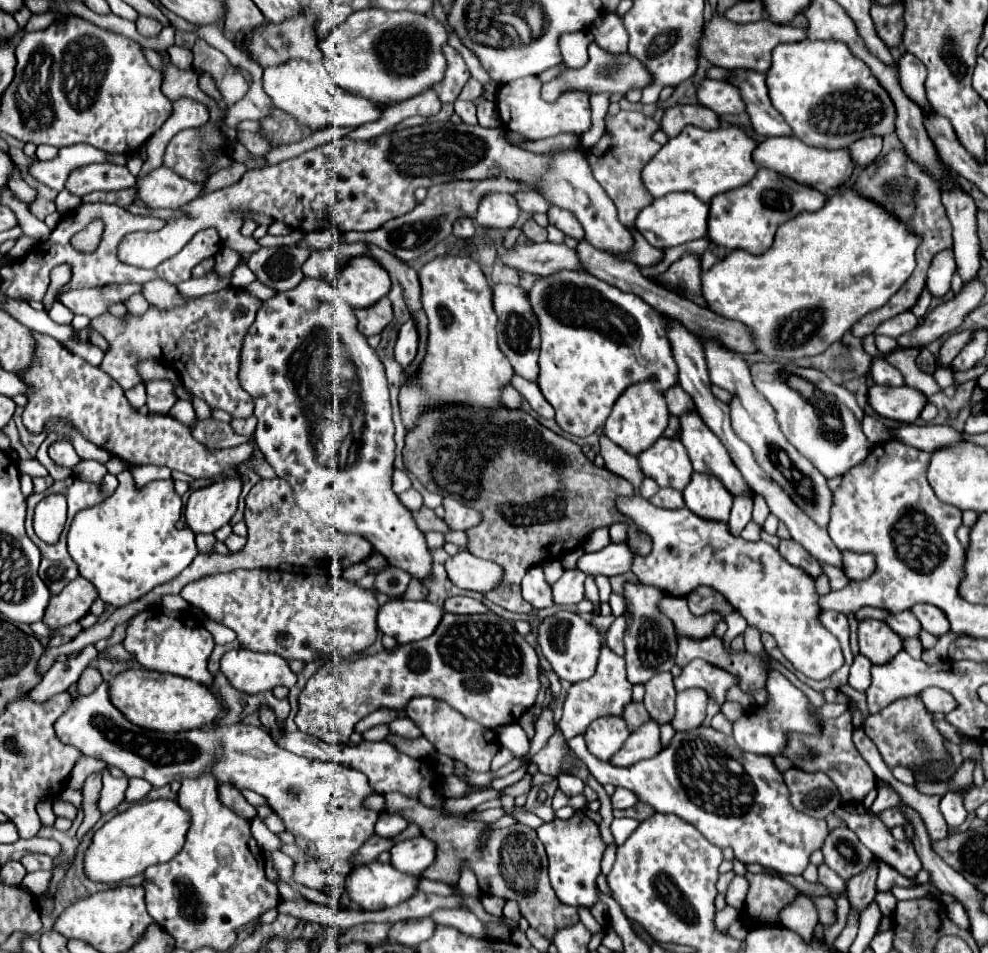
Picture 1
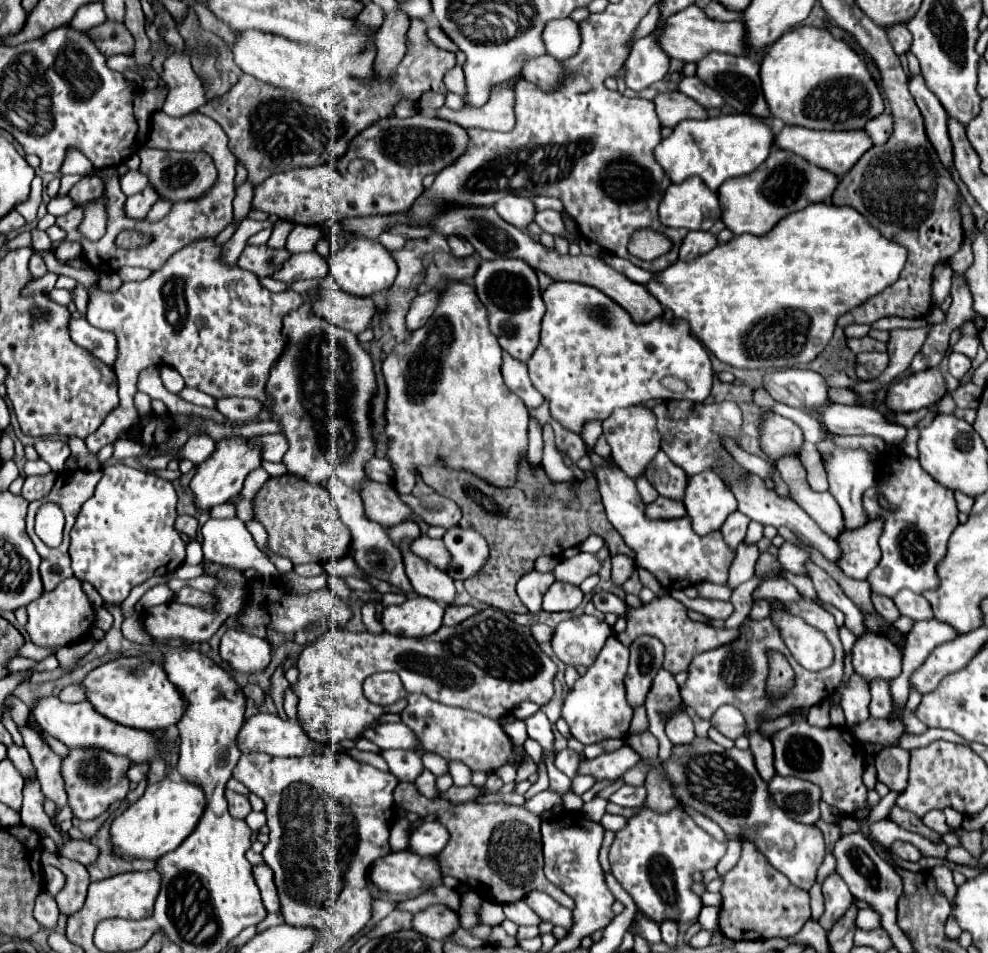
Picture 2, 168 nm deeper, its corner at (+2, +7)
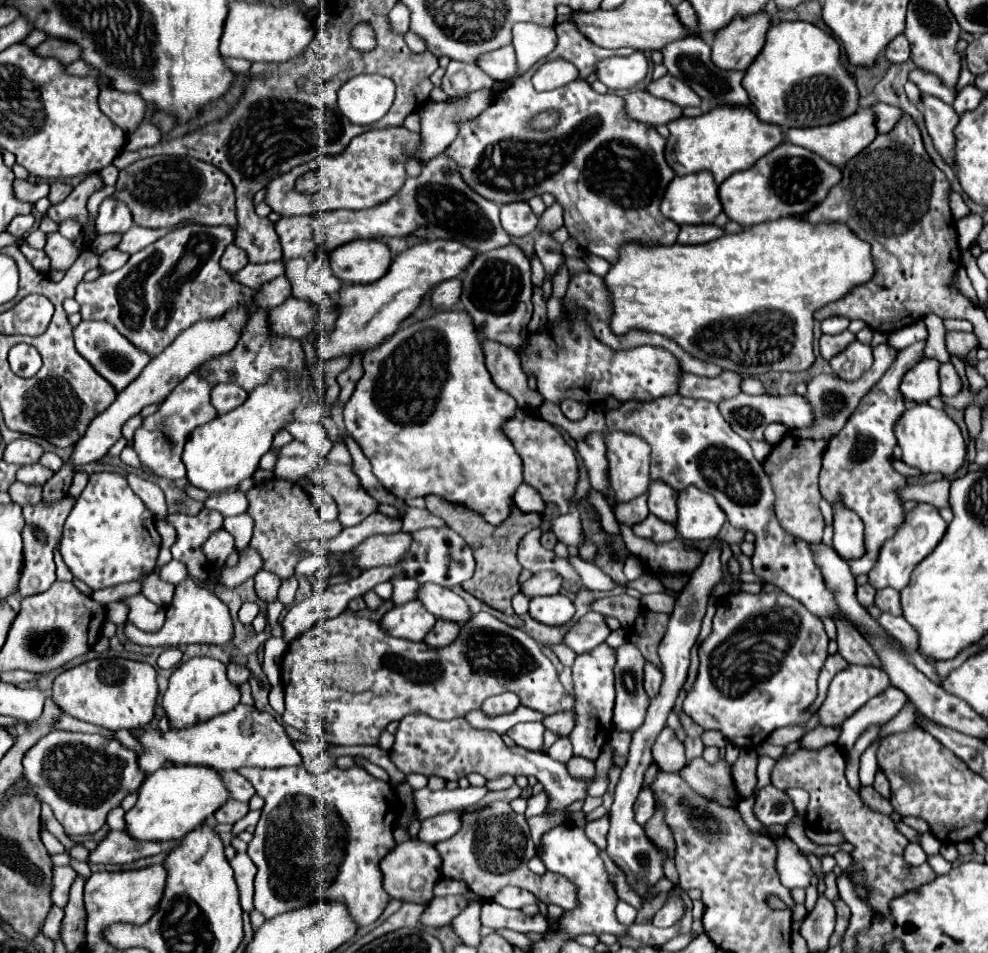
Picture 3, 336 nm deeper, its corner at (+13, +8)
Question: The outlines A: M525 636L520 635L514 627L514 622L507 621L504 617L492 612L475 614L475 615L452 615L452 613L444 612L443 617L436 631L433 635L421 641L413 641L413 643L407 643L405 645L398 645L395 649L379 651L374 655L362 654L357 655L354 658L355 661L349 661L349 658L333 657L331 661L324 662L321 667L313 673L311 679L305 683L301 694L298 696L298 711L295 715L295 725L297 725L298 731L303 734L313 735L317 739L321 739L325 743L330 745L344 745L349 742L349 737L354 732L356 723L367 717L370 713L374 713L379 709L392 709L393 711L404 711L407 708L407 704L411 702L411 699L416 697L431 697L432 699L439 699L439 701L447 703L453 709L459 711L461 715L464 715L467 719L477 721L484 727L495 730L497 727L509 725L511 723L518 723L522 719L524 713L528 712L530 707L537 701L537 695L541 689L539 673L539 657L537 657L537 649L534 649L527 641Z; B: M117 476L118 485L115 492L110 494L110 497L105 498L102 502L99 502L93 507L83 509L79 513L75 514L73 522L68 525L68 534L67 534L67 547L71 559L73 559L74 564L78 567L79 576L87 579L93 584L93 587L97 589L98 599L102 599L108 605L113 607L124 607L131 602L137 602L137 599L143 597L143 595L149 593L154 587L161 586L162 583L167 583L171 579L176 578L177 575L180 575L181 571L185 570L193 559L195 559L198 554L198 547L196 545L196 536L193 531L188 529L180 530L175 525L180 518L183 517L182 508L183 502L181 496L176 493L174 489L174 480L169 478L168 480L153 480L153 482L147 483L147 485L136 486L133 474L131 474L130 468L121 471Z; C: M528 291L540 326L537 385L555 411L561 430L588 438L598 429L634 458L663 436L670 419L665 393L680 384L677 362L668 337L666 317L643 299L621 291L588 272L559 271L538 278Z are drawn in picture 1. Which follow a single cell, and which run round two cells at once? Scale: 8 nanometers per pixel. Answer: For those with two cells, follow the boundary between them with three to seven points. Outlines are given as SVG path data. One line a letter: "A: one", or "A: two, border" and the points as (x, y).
A: one
B: one
C: two, border (664, 393), (651, 379), (642, 380), (629, 386), (615, 401), (603, 423), (602, 429)

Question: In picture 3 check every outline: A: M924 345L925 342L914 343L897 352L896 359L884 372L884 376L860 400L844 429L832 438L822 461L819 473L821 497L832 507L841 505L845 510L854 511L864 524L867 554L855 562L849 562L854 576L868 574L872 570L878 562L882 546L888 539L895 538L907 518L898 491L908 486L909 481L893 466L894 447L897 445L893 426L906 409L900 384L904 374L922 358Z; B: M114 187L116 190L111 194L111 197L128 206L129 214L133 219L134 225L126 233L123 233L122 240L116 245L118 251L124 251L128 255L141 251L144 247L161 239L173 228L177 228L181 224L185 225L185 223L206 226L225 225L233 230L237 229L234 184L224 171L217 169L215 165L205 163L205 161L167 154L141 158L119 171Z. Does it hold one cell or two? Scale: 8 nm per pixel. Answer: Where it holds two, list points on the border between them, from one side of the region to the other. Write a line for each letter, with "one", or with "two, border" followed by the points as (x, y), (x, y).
A: one
B: two, border (134, 225), (149, 229), (161, 229), (163, 227), (171, 229)

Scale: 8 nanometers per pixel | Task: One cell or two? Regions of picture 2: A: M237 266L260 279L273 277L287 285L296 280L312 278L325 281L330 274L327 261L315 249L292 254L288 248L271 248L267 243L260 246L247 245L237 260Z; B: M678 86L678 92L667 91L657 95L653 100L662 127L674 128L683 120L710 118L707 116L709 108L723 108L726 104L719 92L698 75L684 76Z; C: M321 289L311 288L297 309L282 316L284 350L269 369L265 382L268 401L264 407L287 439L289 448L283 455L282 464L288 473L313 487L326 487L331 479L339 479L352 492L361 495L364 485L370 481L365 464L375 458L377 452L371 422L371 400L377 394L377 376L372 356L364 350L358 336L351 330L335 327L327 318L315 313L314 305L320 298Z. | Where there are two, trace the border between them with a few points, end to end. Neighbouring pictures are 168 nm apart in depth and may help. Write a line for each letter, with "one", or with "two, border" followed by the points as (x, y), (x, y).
A: two, border (292, 254), (277, 272), (271, 276)
B: two, border (679, 91), (695, 99), (707, 109)
C: one

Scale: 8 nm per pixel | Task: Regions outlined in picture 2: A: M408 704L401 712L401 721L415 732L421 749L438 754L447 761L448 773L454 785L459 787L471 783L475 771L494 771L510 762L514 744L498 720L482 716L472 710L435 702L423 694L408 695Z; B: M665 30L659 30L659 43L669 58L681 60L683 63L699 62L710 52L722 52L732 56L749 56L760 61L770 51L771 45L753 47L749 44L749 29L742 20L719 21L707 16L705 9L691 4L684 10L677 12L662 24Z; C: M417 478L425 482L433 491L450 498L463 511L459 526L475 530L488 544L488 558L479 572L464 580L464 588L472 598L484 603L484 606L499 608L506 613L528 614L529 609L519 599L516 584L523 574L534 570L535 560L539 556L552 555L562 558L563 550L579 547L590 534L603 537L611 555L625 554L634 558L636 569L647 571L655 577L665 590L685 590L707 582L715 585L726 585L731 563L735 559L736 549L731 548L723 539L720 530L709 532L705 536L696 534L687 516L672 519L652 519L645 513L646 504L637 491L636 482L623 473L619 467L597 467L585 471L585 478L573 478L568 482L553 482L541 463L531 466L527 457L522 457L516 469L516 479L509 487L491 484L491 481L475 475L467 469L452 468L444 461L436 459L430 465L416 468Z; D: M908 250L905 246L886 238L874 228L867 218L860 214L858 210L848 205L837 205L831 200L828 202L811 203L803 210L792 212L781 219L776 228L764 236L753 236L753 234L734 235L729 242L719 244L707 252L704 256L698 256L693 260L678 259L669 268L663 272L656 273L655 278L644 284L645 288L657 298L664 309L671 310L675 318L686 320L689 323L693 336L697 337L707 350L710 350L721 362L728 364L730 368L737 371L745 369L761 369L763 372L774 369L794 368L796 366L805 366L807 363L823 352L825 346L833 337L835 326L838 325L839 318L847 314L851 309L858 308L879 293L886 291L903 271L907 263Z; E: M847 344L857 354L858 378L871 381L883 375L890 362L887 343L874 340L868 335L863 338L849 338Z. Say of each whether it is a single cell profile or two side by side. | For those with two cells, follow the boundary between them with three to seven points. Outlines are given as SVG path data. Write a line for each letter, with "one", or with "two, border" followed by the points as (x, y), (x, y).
A: two, border (447, 761), (449, 759), (460, 759), (473, 771)
B: one
C: two, border (594, 470), (605, 515), (633, 553), (633, 557)
D: one
E: two, border (886, 353), (870, 351), (857, 354)

